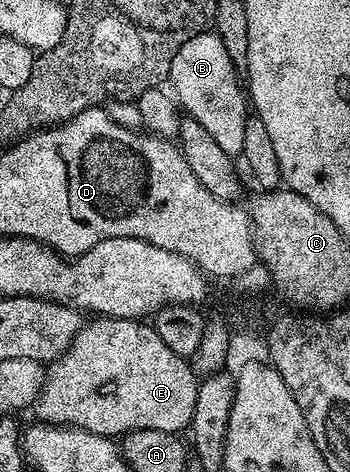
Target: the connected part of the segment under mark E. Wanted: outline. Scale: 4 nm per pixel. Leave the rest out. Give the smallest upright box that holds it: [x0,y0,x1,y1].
[36,317,200,437]

